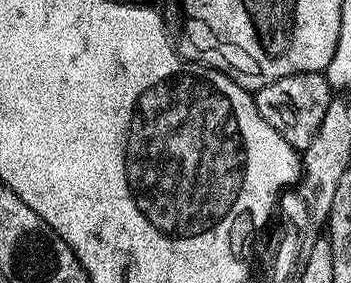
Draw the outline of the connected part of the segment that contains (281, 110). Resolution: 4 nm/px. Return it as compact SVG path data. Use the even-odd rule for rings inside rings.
M295 73L255 90L254 96L258 115L262 115L262 119L266 119L266 123L270 123L270 127L274 127L274 131L286 139L286 143L302 151L316 134L334 90L324 73Z

